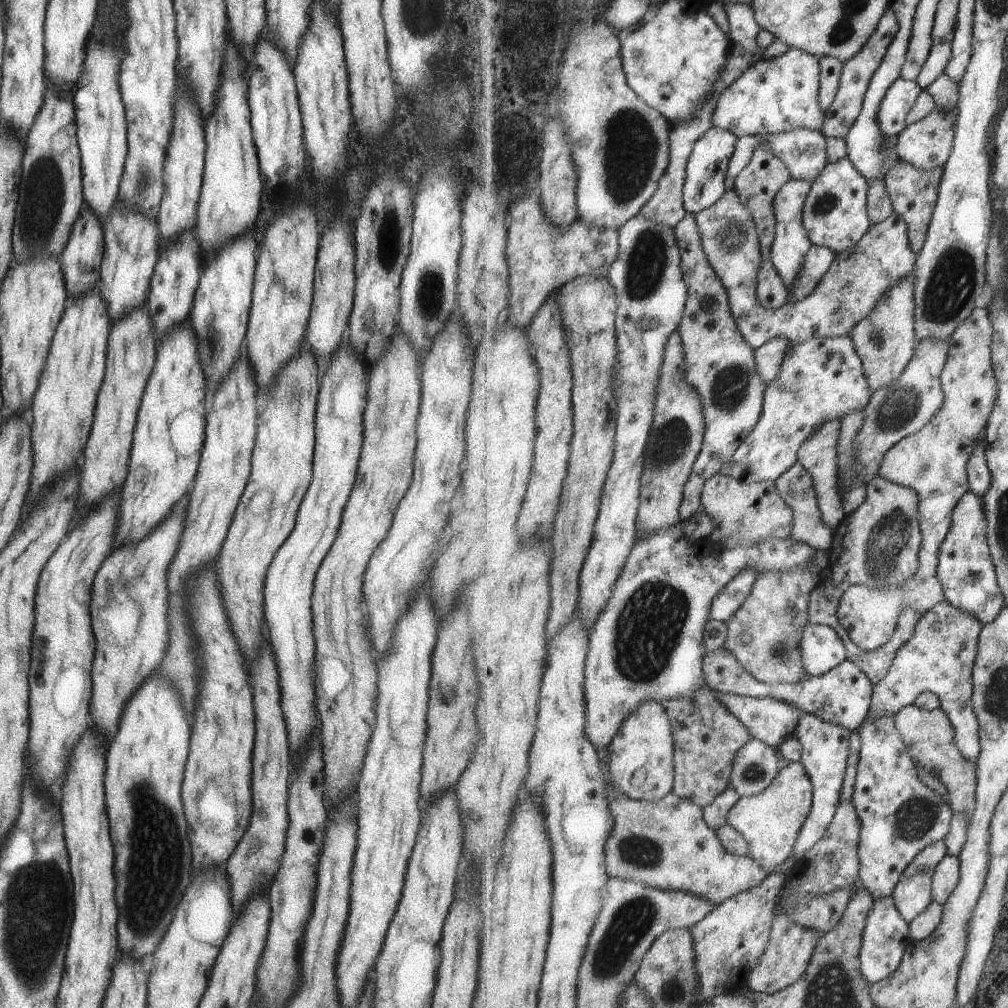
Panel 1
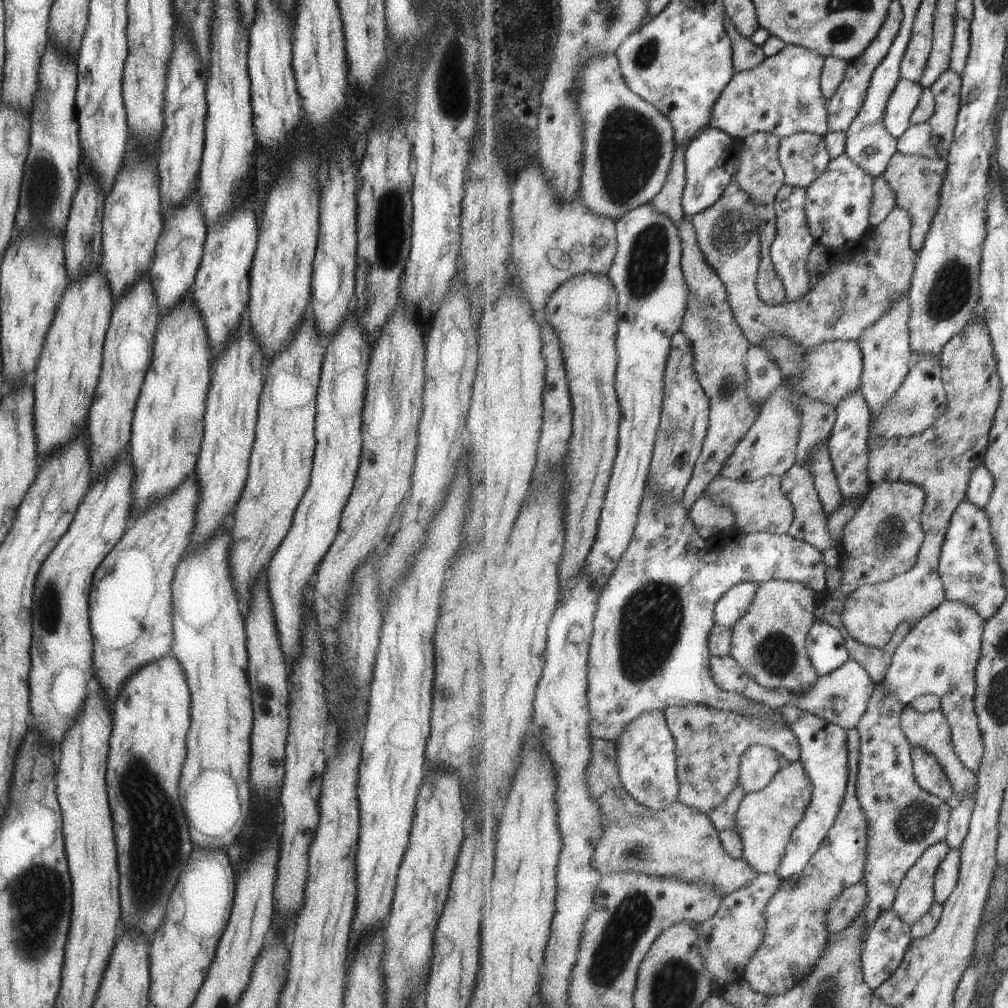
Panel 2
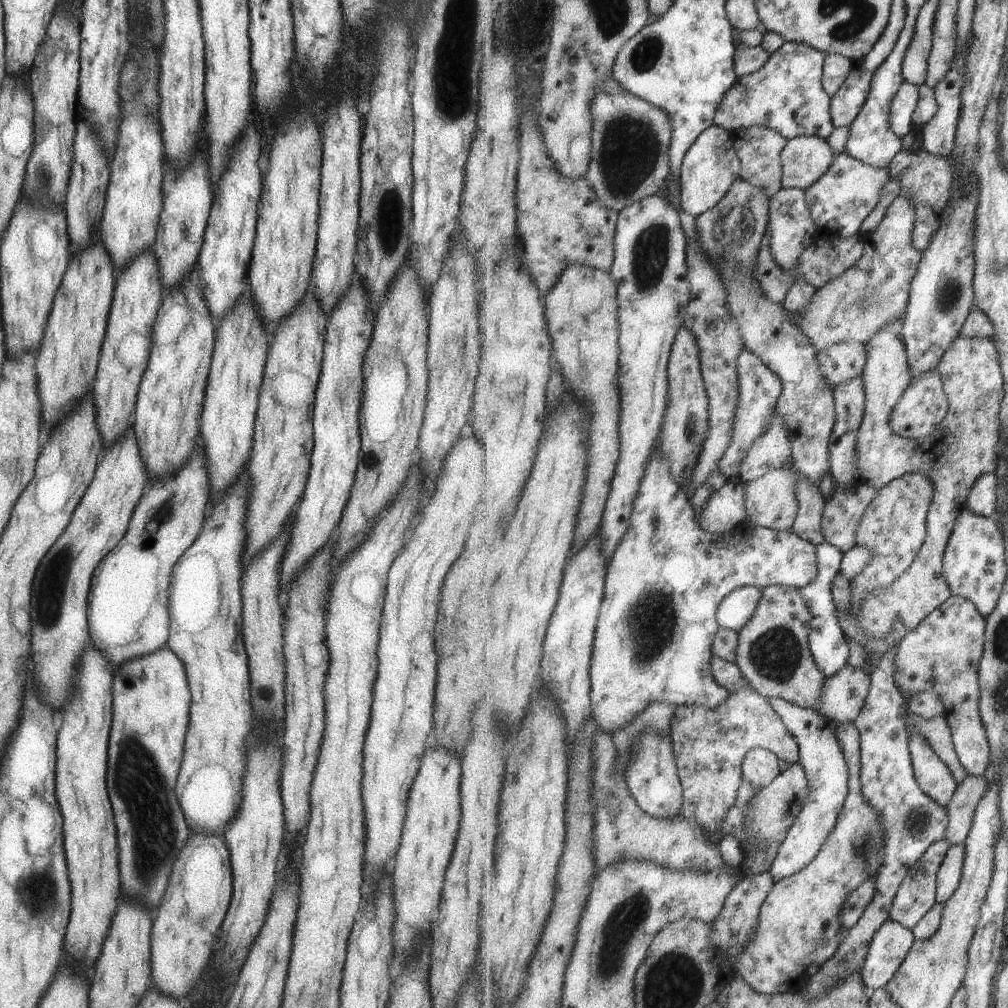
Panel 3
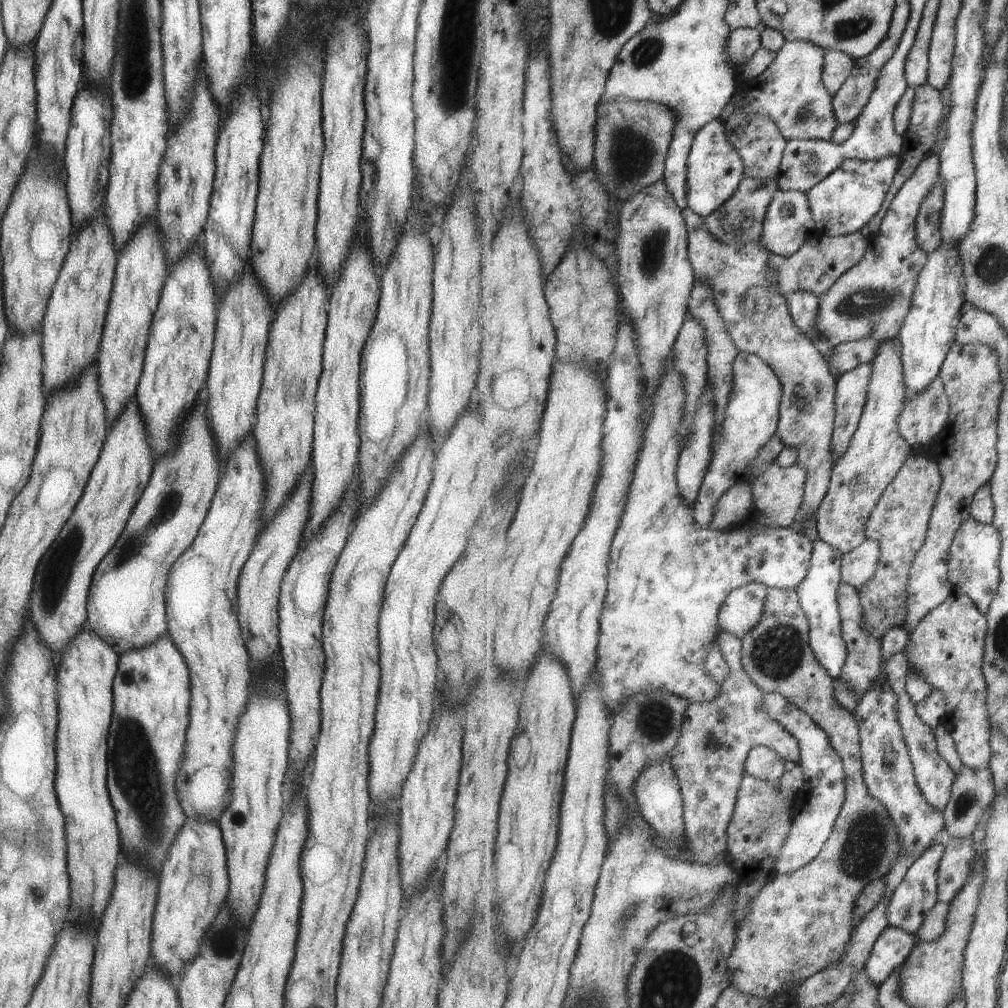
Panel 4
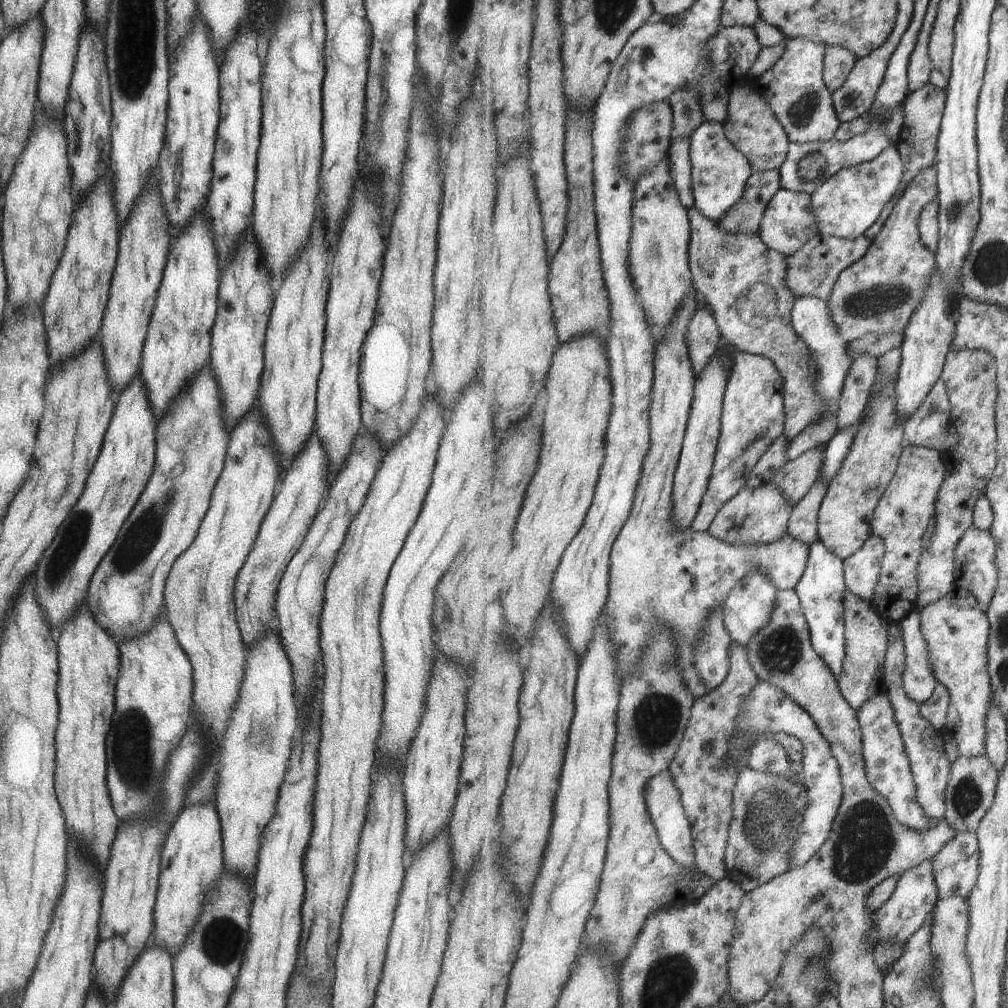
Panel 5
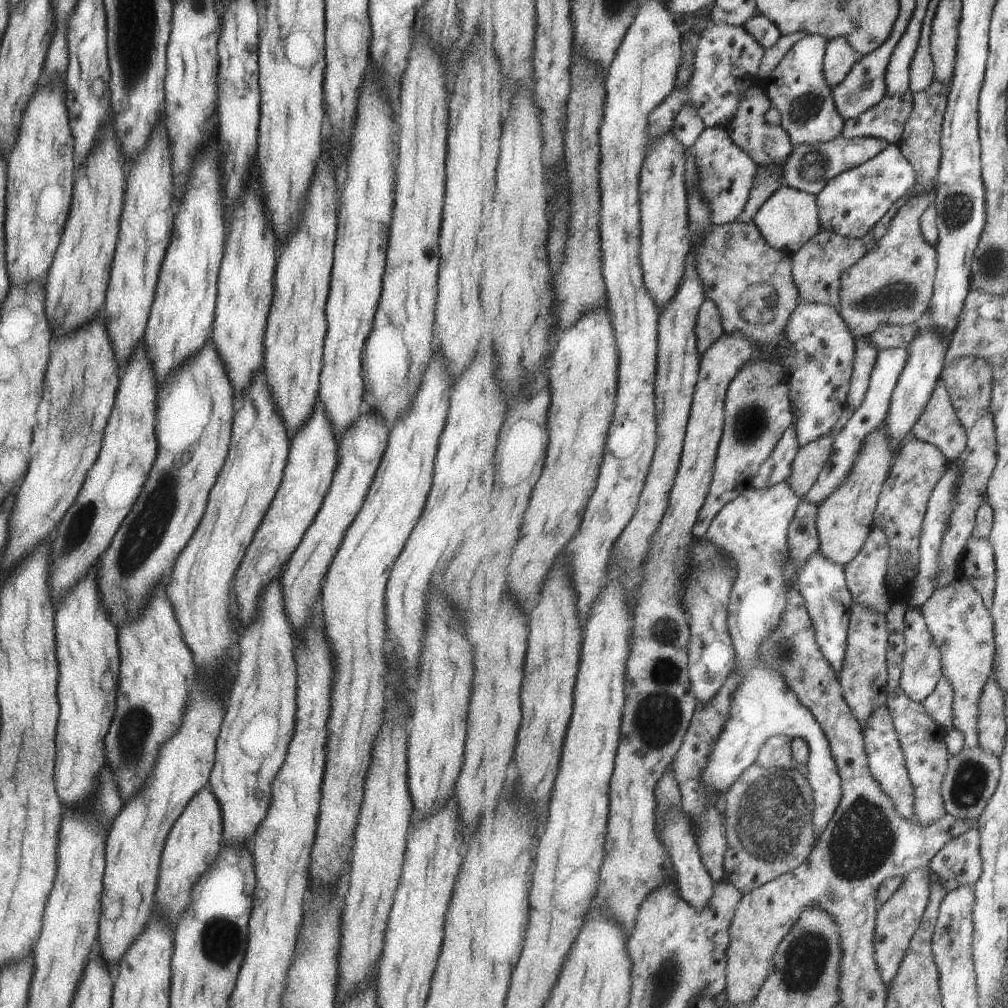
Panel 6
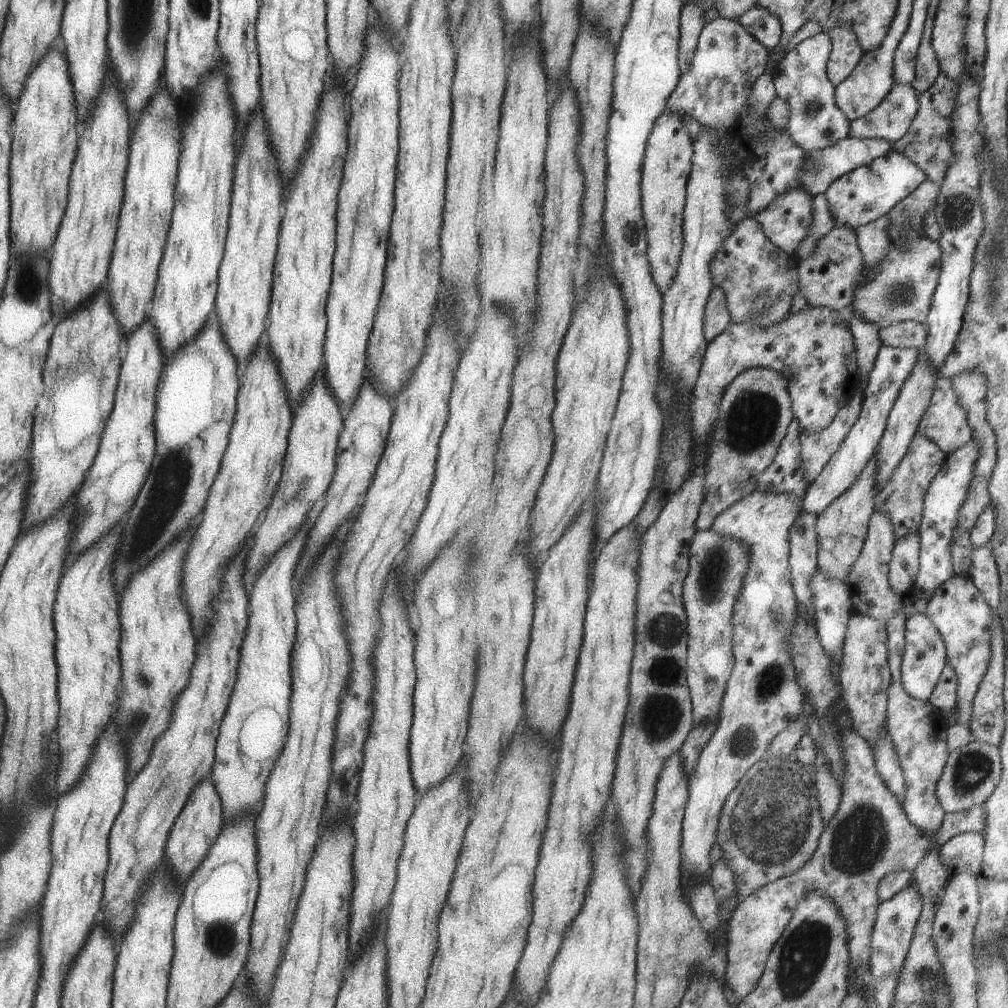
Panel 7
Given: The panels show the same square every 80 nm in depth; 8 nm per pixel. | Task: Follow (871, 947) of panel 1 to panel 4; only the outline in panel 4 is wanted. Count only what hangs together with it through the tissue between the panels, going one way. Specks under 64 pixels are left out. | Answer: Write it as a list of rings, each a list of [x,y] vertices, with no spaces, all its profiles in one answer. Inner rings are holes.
[[[888,925],[871,951],[864,971],[879,987],[906,963],[916,938],[905,929]]]

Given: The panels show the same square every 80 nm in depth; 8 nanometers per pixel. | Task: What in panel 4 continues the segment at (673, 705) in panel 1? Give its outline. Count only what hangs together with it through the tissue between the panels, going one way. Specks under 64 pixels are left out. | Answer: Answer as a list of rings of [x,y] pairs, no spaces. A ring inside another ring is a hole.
[[[721,630],[718,636],[718,647],[732,670],[732,674],[722,684],[721,694],[713,702],[693,703],[684,714],[680,739],[673,749],[671,760],[678,776],[684,796],[684,817],[686,836],[691,840],[693,862],[702,865],[725,861],[728,852],[728,828],[734,815],[738,792],[740,791],[748,754],[755,747],[765,745],[776,750],[786,761],[799,764],[801,760],[800,741],[796,739],[779,721],[769,716],[764,707],[764,692],[749,678],[742,661],[742,640],[728,630]]]

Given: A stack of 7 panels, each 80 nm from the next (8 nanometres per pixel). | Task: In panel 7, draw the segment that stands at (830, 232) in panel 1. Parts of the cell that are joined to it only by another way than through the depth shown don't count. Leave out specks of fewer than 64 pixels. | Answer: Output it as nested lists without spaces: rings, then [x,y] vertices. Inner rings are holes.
[[[891,150],[880,159],[840,176],[827,191],[825,198],[831,204],[837,227],[857,231],[866,224],[887,217],[894,206],[905,200],[924,180],[926,174],[903,154]]]

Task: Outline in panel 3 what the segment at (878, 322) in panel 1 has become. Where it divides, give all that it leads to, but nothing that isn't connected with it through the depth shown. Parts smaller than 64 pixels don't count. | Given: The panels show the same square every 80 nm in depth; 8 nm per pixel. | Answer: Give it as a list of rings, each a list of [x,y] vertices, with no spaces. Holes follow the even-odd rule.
[[[897,319],[867,343],[868,362],[863,374],[866,409],[858,434],[858,473],[848,485],[834,480],[836,491],[826,500],[822,520],[826,540],[846,553],[857,546],[856,532],[861,519],[883,487],[913,473],[924,473],[935,485],[936,494],[928,512],[928,536],[915,562],[901,578],[869,595],[859,616],[853,616],[858,620],[858,628],[878,641],[893,630],[897,619],[902,620],[910,631],[915,631],[933,611],[951,598],[952,590],[944,575],[945,551],[960,514],[968,508],[968,498],[975,482],[983,475],[997,472],[1000,410],[1006,389],[994,340],[959,335],[939,364],[944,391],[951,403],[944,422],[923,441],[898,435],[891,426],[892,412],[913,379],[903,327],[904,319]]]

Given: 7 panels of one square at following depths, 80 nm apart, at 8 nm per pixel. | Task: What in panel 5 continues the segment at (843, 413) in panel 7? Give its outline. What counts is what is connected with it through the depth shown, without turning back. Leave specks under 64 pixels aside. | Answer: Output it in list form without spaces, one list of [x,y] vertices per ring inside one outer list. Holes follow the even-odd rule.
[[[825,446],[808,450],[797,460],[789,461],[788,464],[781,467],[772,482],[769,483],[776,485],[788,497],[793,508],[812,490],[813,484],[821,474],[824,452]]]

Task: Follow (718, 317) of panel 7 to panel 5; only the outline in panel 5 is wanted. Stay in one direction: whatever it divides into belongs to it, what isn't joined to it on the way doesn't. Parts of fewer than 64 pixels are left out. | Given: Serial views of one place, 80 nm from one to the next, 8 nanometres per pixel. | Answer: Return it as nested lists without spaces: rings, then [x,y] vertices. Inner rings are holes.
[[[705,304],[703,309],[695,312],[687,332],[688,355],[697,379],[718,352],[721,338],[716,315]]]

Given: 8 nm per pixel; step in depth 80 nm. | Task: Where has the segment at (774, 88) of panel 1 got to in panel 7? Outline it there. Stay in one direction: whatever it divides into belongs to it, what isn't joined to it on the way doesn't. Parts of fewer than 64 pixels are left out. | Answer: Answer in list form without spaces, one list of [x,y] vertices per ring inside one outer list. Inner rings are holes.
[[[821,32],[805,39],[788,52],[771,73],[776,84],[777,98],[788,102],[790,119],[788,132],[806,151],[824,149],[851,136],[851,121],[836,101],[836,86],[829,80],[827,66],[832,54],[832,36]]]

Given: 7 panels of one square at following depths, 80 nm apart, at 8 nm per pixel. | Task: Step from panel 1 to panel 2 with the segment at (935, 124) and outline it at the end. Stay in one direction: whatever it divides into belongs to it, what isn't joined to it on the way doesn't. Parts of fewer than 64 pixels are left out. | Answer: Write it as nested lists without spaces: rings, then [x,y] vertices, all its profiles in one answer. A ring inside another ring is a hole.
[[[929,123],[911,125],[907,132],[898,138],[898,152],[930,159],[945,158],[944,152],[940,149],[940,140],[934,135]]]

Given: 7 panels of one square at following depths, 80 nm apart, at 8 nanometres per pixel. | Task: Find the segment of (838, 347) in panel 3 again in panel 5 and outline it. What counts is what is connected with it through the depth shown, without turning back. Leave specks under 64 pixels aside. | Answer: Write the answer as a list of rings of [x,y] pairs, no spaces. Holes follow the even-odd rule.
[[[904,332],[887,333],[886,335],[877,335],[873,333],[851,341],[848,344],[848,352],[851,353],[854,362],[859,357],[865,355],[880,357],[890,350],[900,349],[903,346],[903,339]]]

